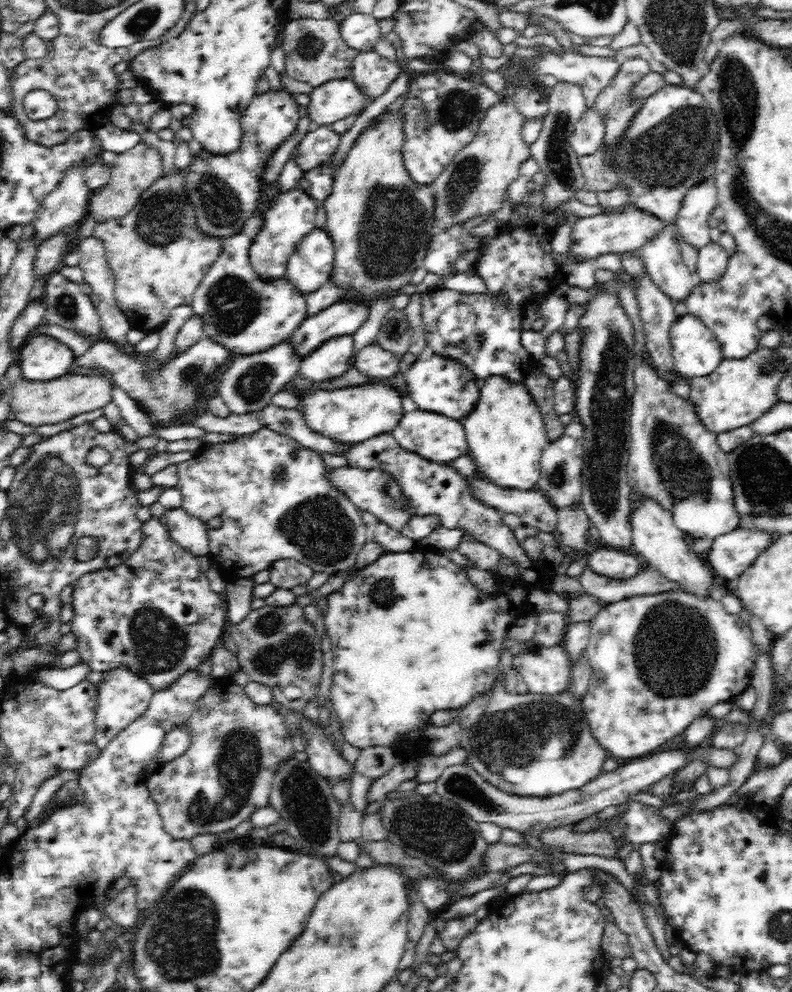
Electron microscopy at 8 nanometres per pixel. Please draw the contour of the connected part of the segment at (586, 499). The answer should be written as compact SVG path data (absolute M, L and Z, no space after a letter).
M595 282L594 286L594 298L586 304L582 304L584 307L584 314L580 314L578 318L577 330L580 331L580 350L578 350L578 370L574 370L574 373L571 375L576 375L576 380L572 382L572 388L574 388L574 411L576 411L576 417L578 421L582 423L584 427L584 440L583 440L583 466L582 466L582 502L581 506L585 511L585 514L590 517L590 521L594 523L596 529L599 531L599 541L602 546L605 548L612 548L617 550L624 550L626 552L633 552L631 548L631 539L632 539L632 513L636 512L636 503L634 503L634 489L632 487L632 481L628 476L628 459L629 459L629 445L630 445L630 434L629 434L629 420L631 413L631 404L632 397L635 395L636 383L634 380L634 371L636 365L638 364L638 354L634 348L634 323L631 321L631 318L620 308L620 295L608 294L604 290L598 288L599 283L604 282Z

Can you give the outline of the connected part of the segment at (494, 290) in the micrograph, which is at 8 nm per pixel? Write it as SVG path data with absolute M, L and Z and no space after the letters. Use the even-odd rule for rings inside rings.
M506 224L493 237L482 237L478 242L477 260L474 265L478 274L486 281L487 294L465 294L449 291L427 292L422 294L420 306L421 317L426 331L436 332L438 318L450 304L465 304L472 307L471 312L478 318L478 332L484 340L478 346L470 342L447 342L436 348L436 342L428 342L434 354L450 357L466 366L477 378L484 382L487 378L500 376L514 383L522 383L526 377L534 372L535 358L521 343L522 318L525 314L527 301L537 293L551 293L557 282L561 281L560 265L552 255L541 250L541 242L550 242L553 235L546 231L539 239L526 230L524 226L510 226ZM498 294L506 294L508 302L502 304Z

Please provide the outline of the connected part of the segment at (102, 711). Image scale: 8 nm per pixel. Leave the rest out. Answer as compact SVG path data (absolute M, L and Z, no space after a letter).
M120 664L114 670L106 670L103 672L104 679L100 683L96 683L96 714L95 727L96 734L94 745L98 750L102 750L120 730L128 726L130 722L134 722L146 708L148 702L152 698L154 689L152 685L140 675L132 672L127 666Z

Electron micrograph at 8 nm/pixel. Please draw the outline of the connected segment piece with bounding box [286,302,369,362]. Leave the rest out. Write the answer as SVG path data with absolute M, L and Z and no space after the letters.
M332 303L318 314L307 316L286 341L292 345L292 351L300 357L301 362L331 338L353 335L367 320L368 307L363 303Z

